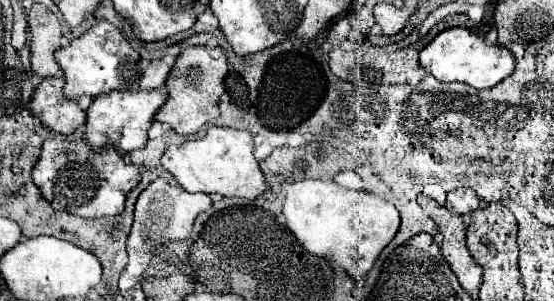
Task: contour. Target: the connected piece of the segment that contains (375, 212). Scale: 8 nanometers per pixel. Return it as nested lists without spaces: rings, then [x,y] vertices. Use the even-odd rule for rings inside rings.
[[[302,179],[284,185],[284,217],[286,227],[300,241],[306,253],[338,263],[358,285],[366,283],[368,271],[378,255],[396,237],[400,213],[388,201],[366,191],[350,191],[328,179]]]

